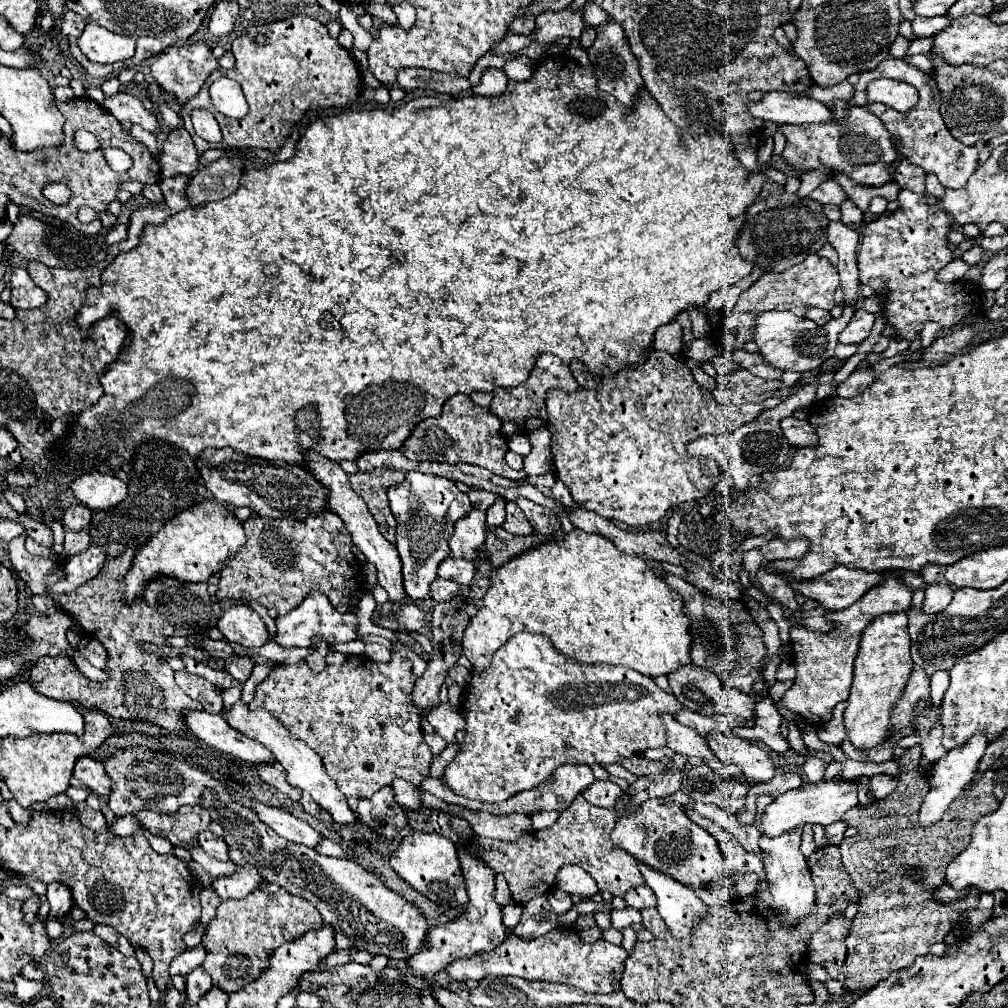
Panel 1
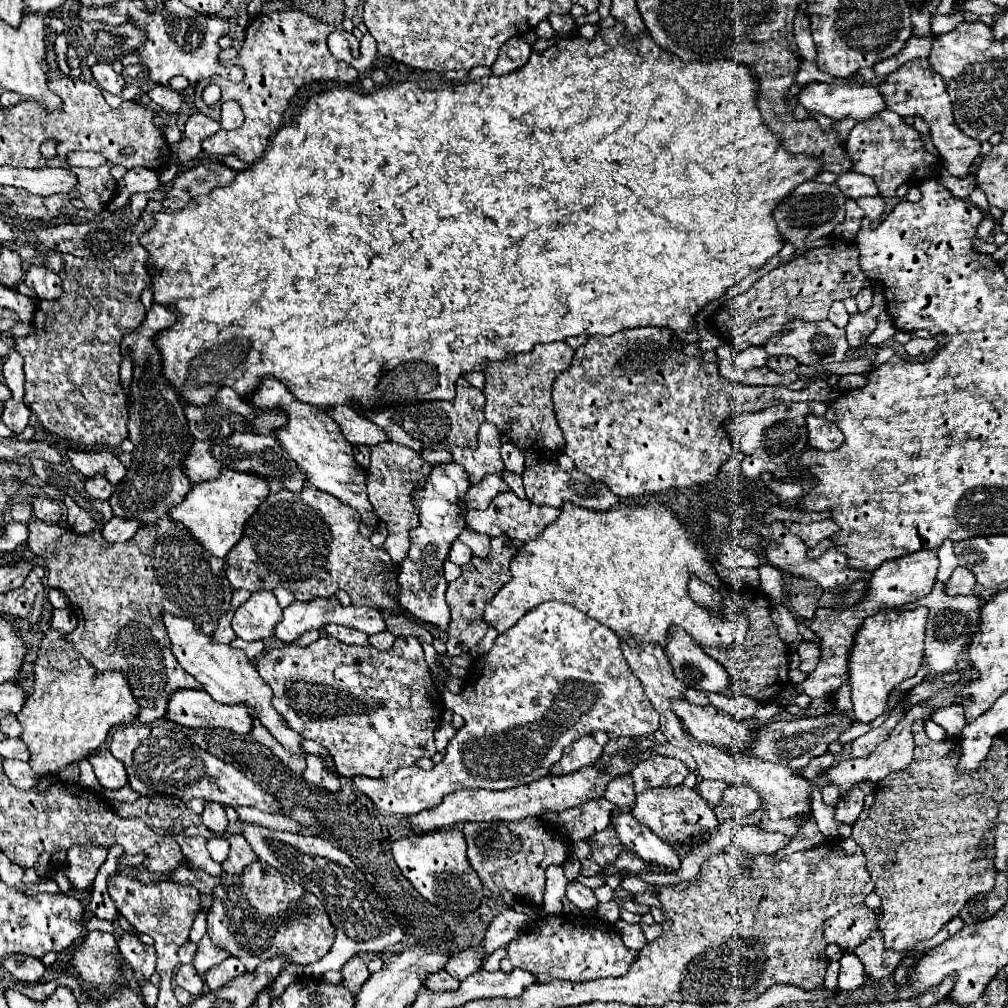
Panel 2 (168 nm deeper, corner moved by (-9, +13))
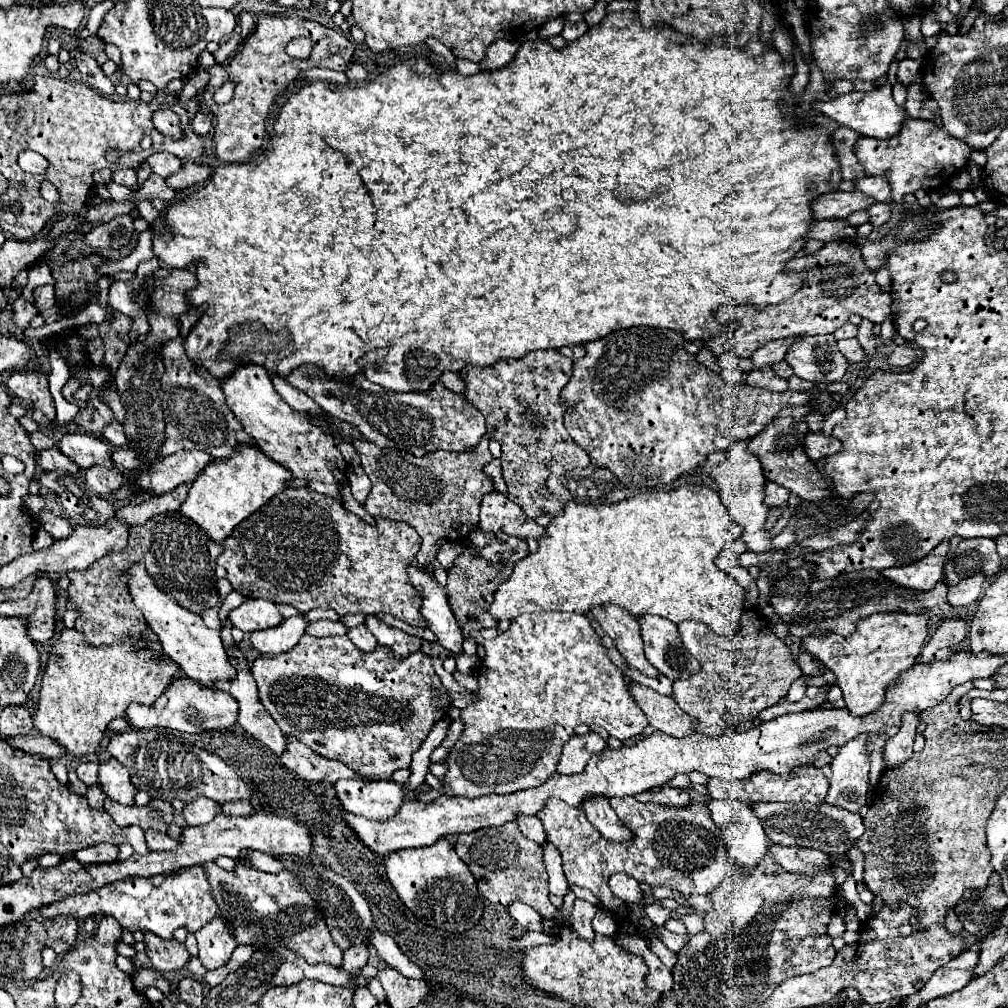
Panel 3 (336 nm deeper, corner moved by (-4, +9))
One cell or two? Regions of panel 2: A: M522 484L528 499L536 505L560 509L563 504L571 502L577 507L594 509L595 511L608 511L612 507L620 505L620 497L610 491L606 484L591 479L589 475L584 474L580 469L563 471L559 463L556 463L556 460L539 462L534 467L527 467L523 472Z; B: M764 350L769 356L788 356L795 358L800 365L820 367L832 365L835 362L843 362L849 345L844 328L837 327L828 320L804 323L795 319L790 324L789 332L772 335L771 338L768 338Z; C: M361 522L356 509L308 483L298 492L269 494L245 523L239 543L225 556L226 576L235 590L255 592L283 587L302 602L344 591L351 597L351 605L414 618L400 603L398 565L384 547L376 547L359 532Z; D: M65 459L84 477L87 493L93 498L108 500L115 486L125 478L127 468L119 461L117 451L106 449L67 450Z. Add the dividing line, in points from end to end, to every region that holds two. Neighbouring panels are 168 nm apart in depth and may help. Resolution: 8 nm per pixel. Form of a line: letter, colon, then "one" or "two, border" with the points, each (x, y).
A: one
B: one
C: one
D: two, border (84, 478), (100, 473), (114, 486)

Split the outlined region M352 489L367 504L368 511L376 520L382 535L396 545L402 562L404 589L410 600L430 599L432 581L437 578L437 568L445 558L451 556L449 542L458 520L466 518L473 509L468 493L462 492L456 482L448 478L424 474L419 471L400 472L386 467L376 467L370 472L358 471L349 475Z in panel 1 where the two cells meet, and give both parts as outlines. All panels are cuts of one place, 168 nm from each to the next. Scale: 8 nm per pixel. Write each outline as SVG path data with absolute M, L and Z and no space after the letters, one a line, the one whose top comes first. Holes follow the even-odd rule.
M386 467L349 475L352 489L367 504L368 511L376 520L382 535L392 544L396 543L397 522L389 506L387 488L401 484L404 479L405 473Z
M411 471L405 472L401 484L387 488L387 496L397 522L395 545L402 562L407 597L410 600L430 599L430 587L437 578L437 568L445 558L451 556L449 542L455 524L466 518L473 509L468 493L459 490L456 482L448 478Z

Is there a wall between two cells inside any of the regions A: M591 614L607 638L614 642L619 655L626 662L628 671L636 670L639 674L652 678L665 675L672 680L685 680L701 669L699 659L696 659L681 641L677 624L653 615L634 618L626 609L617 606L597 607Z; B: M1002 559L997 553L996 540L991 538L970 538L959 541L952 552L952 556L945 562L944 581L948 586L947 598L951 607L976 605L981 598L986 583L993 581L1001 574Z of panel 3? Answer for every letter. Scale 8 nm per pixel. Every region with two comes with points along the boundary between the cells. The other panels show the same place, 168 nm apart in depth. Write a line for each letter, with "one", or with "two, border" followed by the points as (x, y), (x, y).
A: two, border (637, 618), (646, 658), (661, 674)
B: two, border (986, 582), (980, 573), (975, 573), (965, 576), (948, 586)

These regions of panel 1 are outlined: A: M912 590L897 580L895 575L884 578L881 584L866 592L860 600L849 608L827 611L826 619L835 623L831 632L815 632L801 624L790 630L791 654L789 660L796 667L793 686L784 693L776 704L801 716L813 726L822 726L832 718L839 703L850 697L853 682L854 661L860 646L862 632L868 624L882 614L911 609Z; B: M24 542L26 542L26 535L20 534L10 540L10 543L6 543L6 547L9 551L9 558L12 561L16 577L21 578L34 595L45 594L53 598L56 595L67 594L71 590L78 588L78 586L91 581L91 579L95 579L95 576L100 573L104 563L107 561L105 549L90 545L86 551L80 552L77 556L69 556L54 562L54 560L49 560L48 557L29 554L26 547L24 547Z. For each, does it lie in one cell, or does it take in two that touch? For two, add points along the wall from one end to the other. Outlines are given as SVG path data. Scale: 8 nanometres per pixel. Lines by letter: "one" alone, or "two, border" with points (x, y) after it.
A: one
B: two, border (65, 559), (63, 575), (46, 589), (47, 594)

